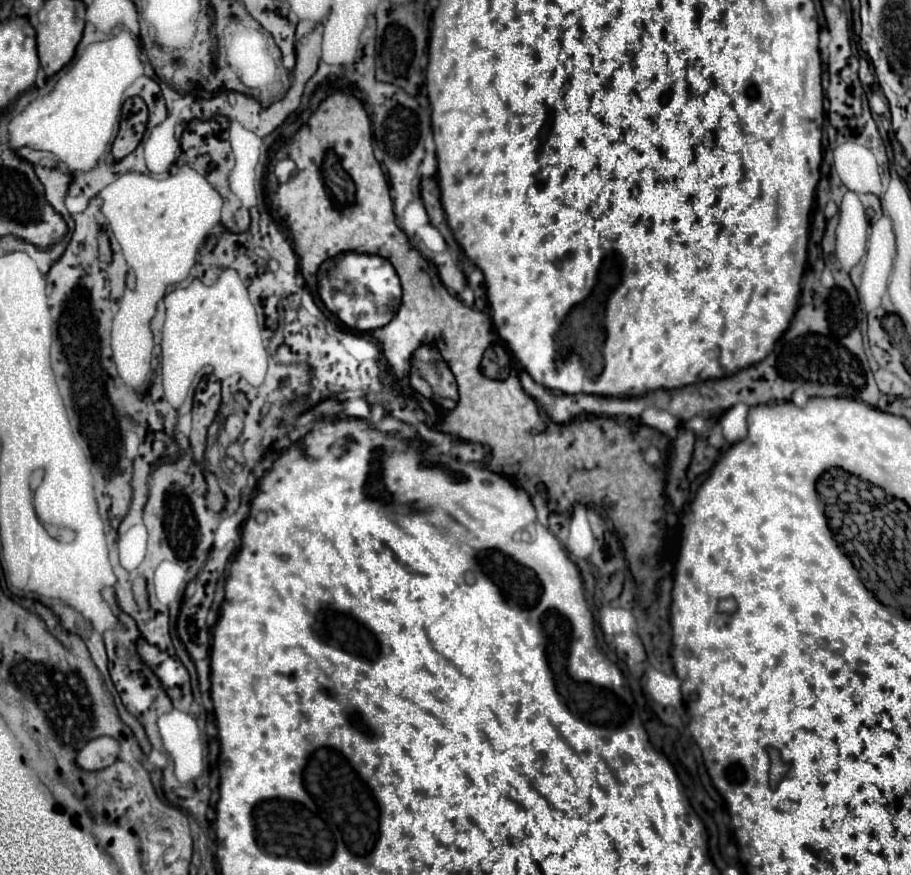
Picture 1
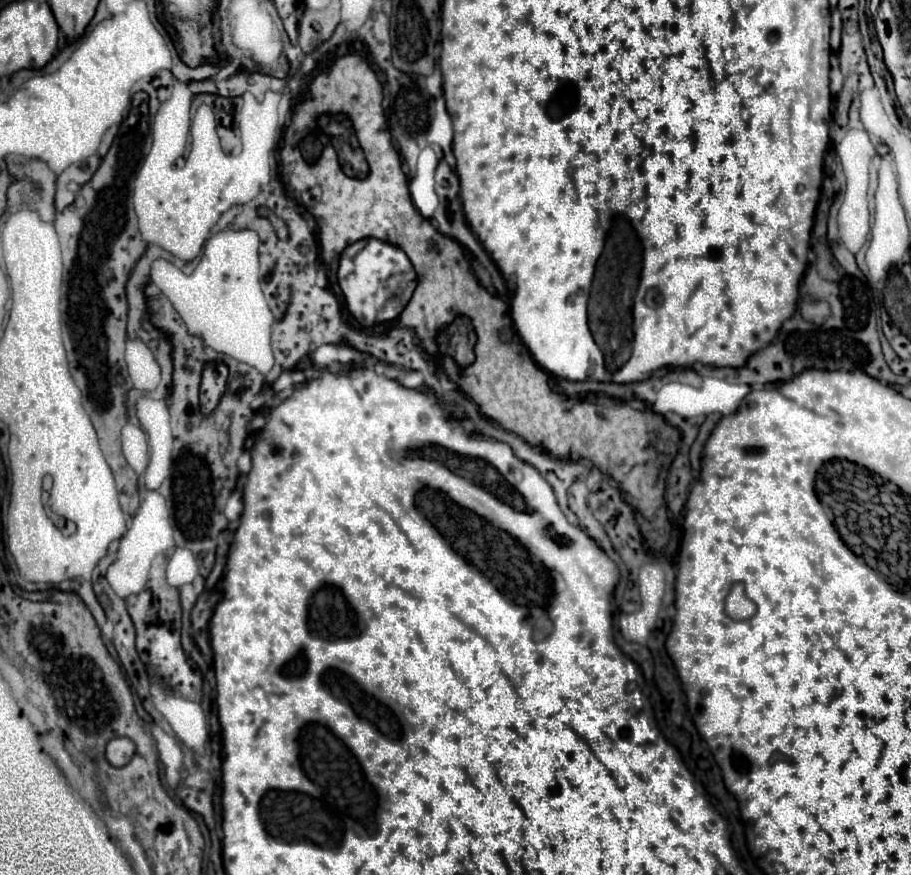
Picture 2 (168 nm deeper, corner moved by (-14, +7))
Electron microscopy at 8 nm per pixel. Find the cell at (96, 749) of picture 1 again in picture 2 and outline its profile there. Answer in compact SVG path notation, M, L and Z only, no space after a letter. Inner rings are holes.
M115 737L107 743L107 761L115 767L127 765L133 753L135 753L135 743L127 737Z

